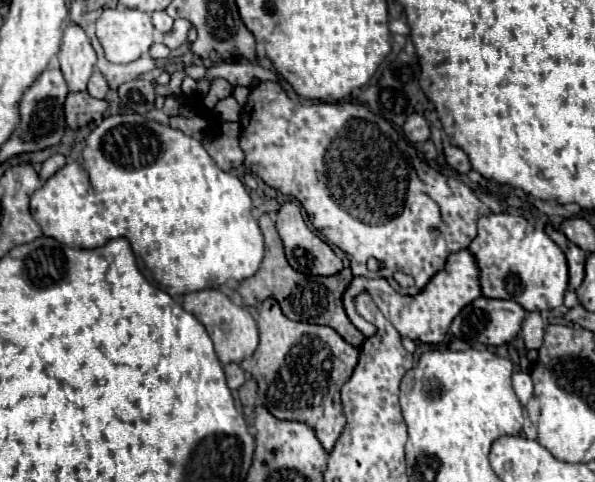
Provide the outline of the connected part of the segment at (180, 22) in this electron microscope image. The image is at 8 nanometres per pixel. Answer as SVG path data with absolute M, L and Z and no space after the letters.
M176 19L176 21L174 21L172 31L164 35L162 43L164 43L170 51L178 49L180 45L184 45L184 43L186 43L186 39L188 39L188 29L190 29L190 23L188 23L186 19Z

